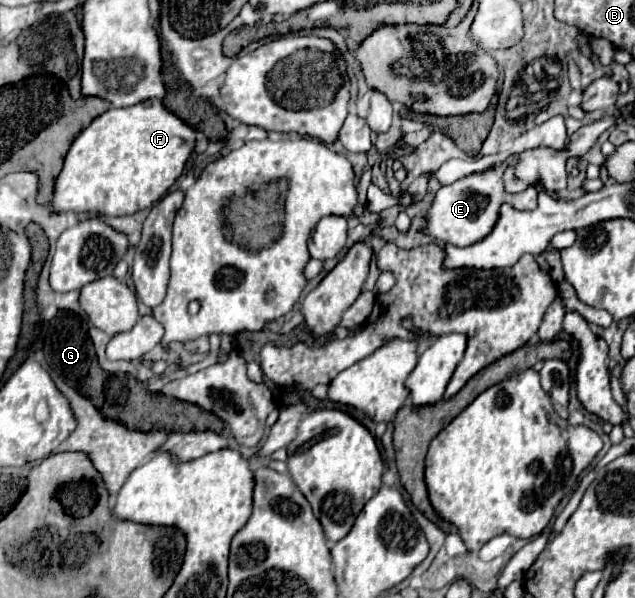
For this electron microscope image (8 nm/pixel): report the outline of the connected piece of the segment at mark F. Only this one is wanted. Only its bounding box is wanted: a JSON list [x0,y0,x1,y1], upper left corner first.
[51,100,197,216]

